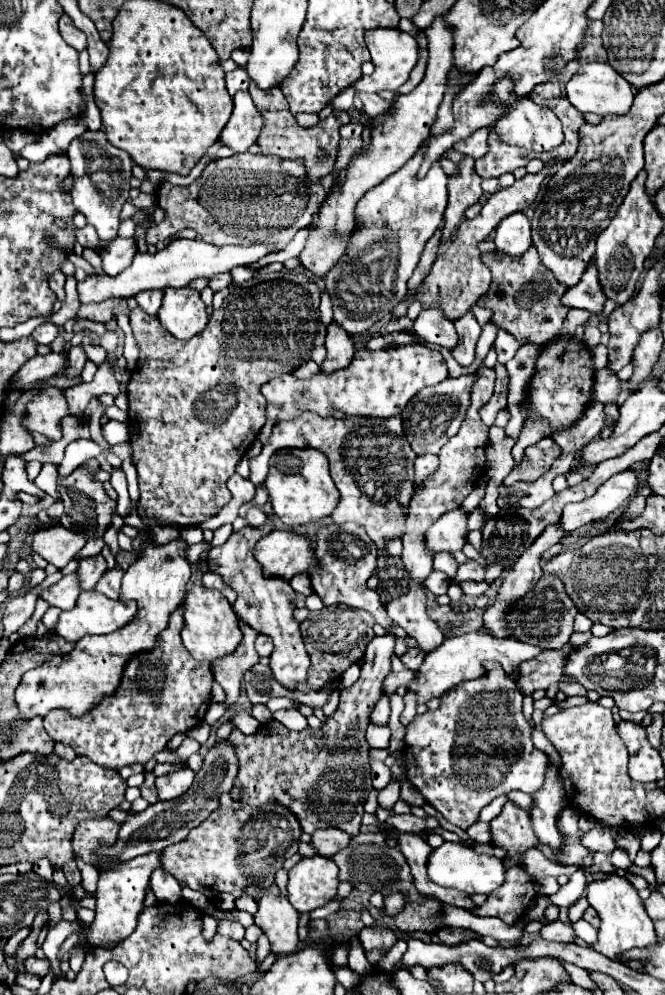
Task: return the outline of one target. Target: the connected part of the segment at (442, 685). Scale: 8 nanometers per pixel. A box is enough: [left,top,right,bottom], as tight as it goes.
[408,631,542,703]

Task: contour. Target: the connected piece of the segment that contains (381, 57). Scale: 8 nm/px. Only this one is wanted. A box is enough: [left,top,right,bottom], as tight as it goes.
[354,29,418,93]

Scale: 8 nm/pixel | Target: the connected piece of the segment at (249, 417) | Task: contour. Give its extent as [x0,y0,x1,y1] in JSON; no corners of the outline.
[128,271,326,527]

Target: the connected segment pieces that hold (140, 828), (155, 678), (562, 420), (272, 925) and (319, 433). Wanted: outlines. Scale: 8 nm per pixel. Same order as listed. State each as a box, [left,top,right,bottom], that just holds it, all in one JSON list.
[[100,741,238,867],[44,607,214,769],[522,339,594,431],[254,893,298,957],[250,413,416,549]]

